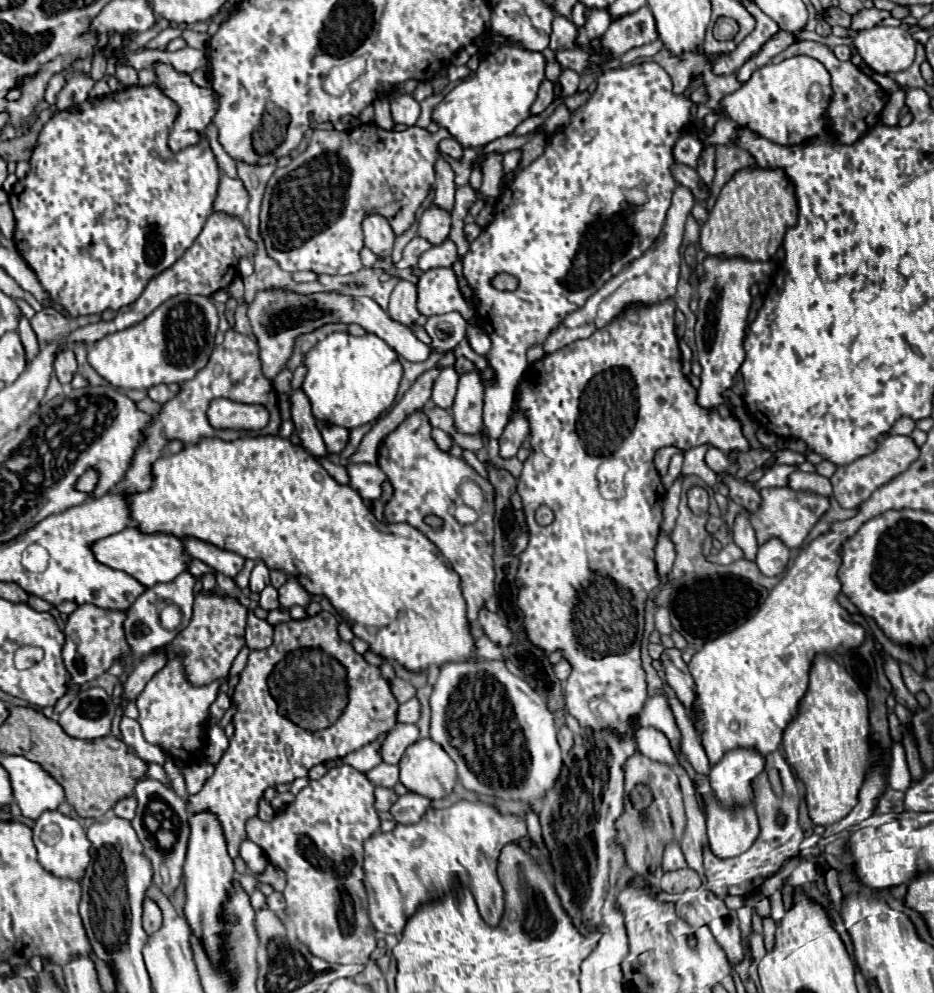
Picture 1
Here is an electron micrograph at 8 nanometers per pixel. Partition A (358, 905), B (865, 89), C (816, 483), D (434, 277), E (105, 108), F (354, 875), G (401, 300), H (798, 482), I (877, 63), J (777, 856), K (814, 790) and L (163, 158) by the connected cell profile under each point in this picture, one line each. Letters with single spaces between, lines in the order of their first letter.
A F
B
C H
D
E L
G
I
J
K

